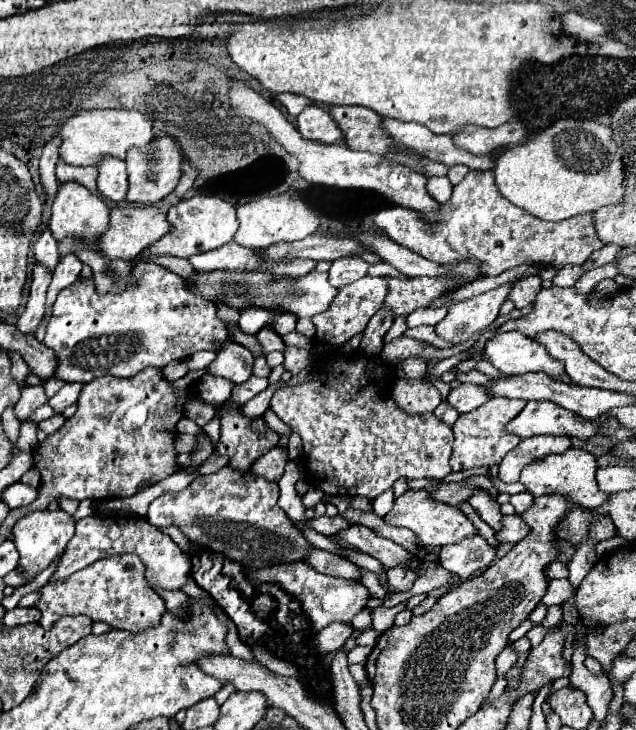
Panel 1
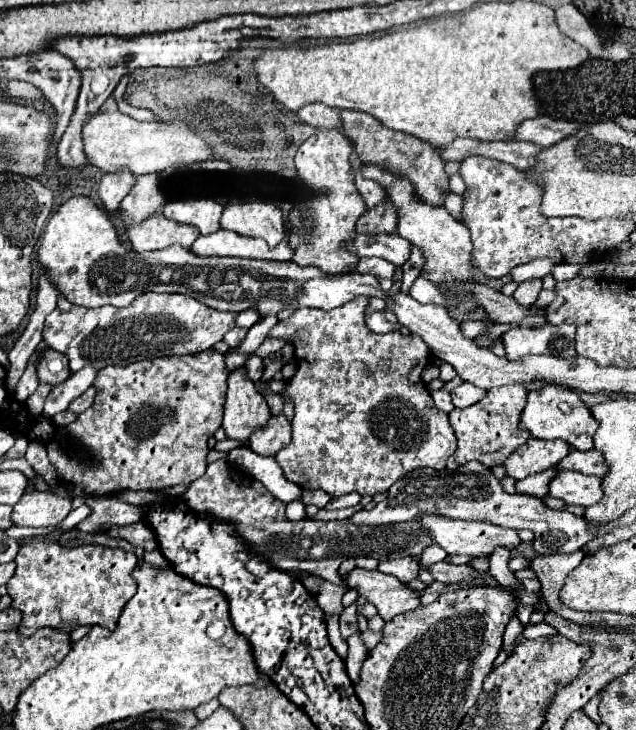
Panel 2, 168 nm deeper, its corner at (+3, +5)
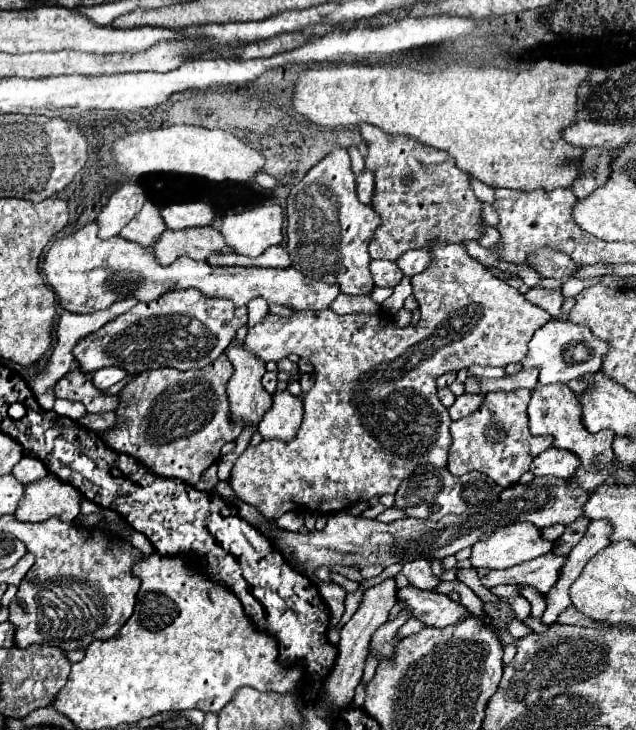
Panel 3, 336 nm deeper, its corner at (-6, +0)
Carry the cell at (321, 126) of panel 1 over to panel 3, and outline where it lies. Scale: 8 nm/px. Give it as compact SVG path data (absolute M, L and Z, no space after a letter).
M342 148L326 154L306 176L292 188L288 196L288 252L292 266L302 274L324 280L328 284L340 284L346 294L366 294L374 288L370 274L368 242L374 228L380 224L380 216L372 206L358 200L354 172L350 168L350 156Z

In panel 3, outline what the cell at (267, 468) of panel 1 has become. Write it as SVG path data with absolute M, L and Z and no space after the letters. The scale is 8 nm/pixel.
M276 392L272 408L264 414L262 422L258 424L258 432L264 440L290 442L294 440L302 424L302 414L302 402L296 396L288 392Z

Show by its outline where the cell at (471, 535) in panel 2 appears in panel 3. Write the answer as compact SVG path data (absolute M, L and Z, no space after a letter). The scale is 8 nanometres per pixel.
M518 522L518 524L508 524L506 528L496 528L490 532L490 536L482 536L476 544L472 544L472 554L470 562L474 568L490 568L490 570L506 570L516 564L528 562L532 558L538 558L542 554L548 554L552 550L552 542L540 538L540 530L532 524Z

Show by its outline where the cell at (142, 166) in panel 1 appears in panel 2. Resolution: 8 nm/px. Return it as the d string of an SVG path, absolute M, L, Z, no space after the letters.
M141 175L137 177L133 191L121 201L119 211L127 223L137 225L161 211L163 205L165 197L159 189L159 175Z

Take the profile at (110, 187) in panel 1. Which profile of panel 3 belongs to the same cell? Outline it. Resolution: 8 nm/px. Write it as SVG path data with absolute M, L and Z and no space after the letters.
M138 182L122 184L108 200L108 204L98 214L100 224L100 238L112 238L120 234L120 230L138 214L142 204L146 202L146 192Z

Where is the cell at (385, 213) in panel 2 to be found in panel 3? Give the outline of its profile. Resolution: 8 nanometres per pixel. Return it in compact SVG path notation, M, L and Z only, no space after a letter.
M360 124L358 126L360 136L368 144L368 156L366 156L366 168L374 172L376 176L376 194L372 198L372 208L382 218L382 224L374 230L374 236L370 240L368 252L372 258L384 258L384 260L396 260L400 254L412 248L424 248L428 242L458 242L458 240L478 240L480 236L480 200L474 196L470 188L470 176L456 168L456 162L446 152L424 146L416 142L414 138L404 136L390 136L378 126Z

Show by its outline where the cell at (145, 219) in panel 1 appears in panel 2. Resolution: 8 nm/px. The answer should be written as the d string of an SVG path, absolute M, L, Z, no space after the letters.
M157 213L145 219L145 223L139 223L137 227L127 225L127 235L129 235L129 241L133 243L133 249L141 253L141 251L165 249L171 245L181 245L185 249L191 249L193 241L201 233L193 225L181 225Z

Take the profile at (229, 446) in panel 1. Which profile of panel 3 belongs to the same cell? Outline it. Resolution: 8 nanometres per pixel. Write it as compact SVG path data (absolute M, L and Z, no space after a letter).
M232 342L224 354L234 364L234 376L228 380L232 420L242 422L244 428L258 426L264 412L268 412L272 404L272 394L268 394L260 384L266 372L264 362L246 352L242 342Z

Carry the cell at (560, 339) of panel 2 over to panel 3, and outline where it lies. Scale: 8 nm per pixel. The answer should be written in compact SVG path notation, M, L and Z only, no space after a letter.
M550 320L538 332L534 332L532 340L528 342L528 354L522 360L524 368L540 368L540 382L542 384L556 384L556 382L568 382L572 378L580 378L584 374L594 374L602 366L602 356L606 354L608 344L598 340L590 328L578 326L572 322L558 322Z

